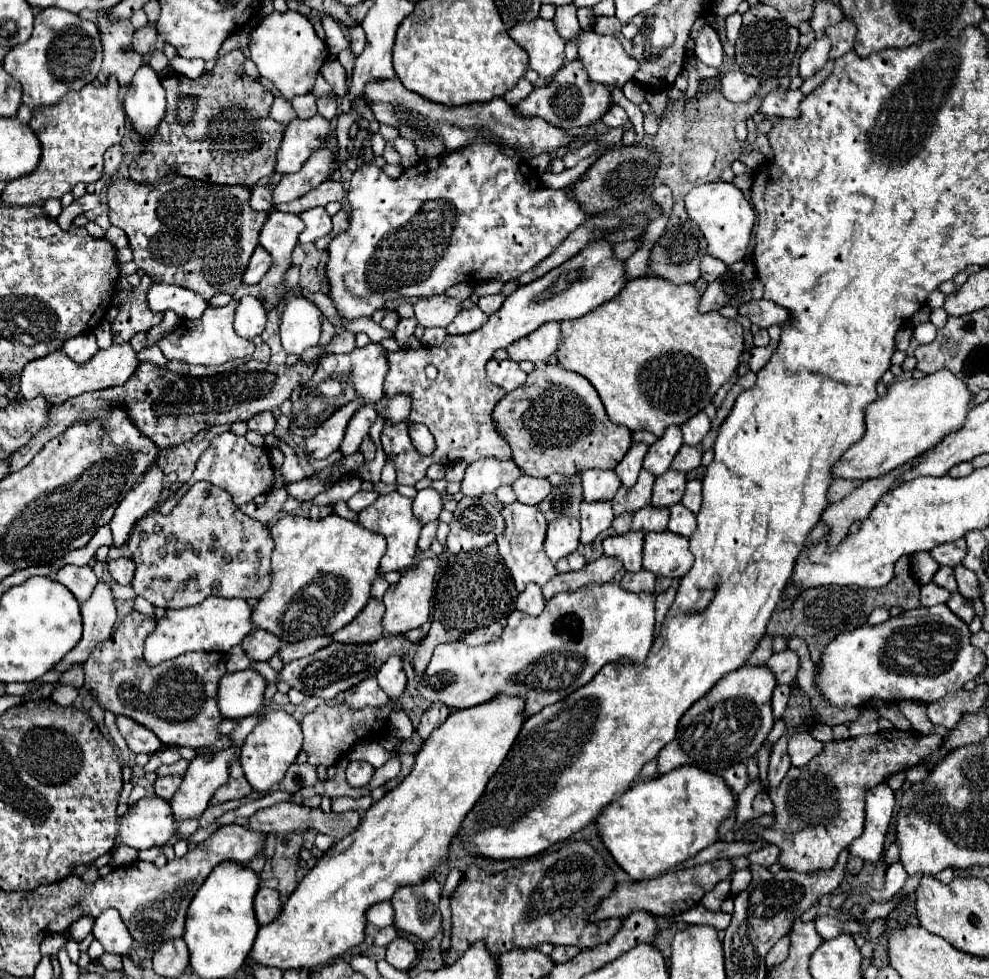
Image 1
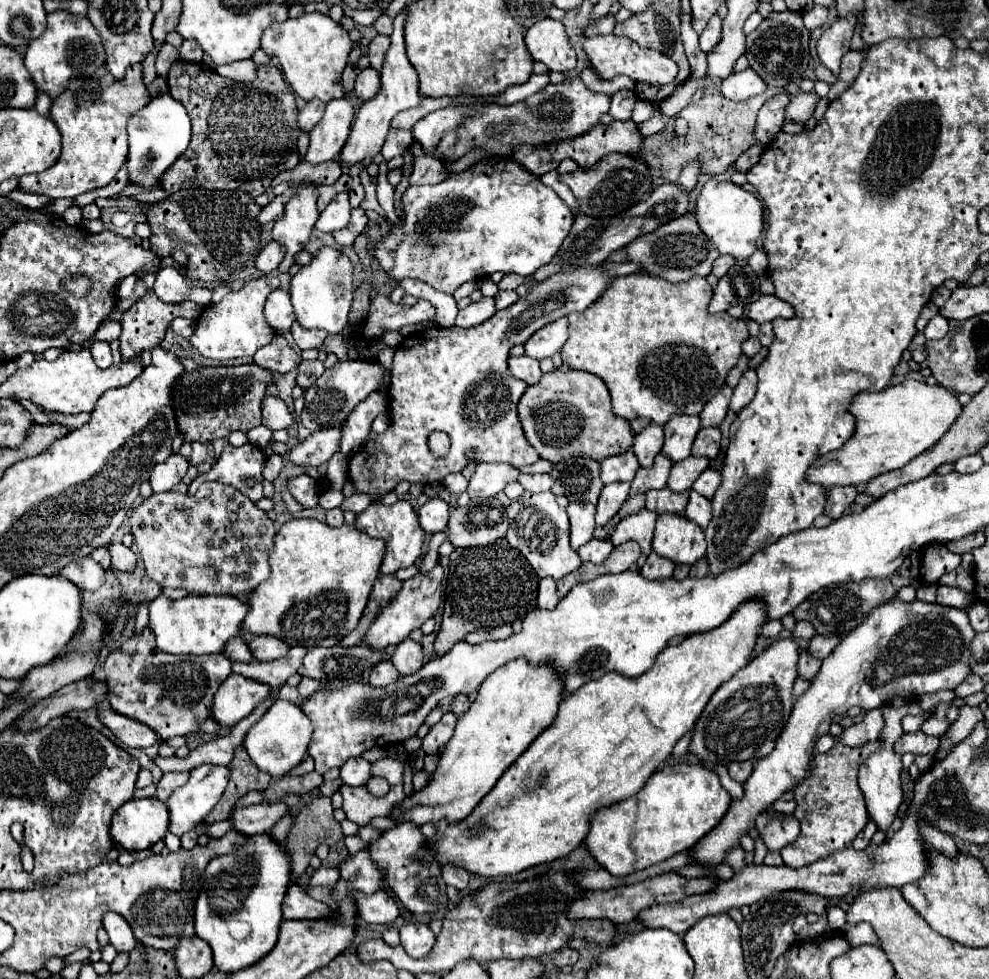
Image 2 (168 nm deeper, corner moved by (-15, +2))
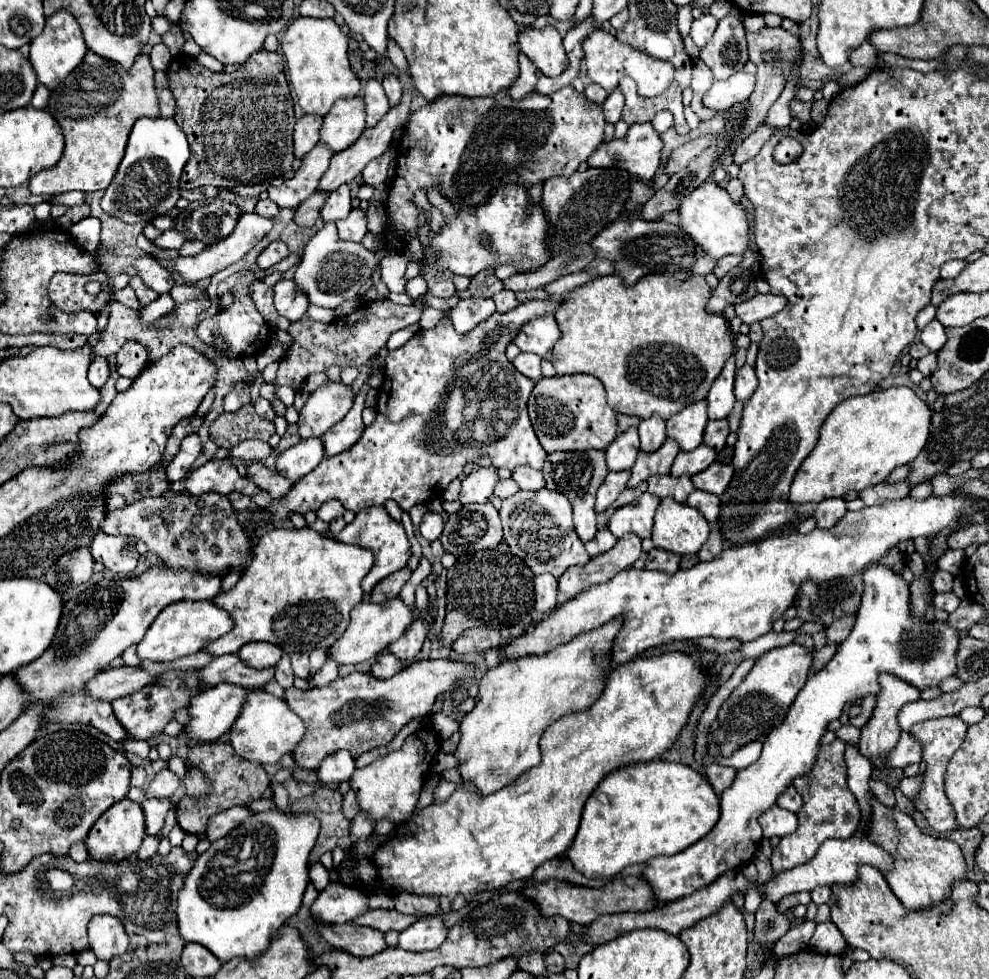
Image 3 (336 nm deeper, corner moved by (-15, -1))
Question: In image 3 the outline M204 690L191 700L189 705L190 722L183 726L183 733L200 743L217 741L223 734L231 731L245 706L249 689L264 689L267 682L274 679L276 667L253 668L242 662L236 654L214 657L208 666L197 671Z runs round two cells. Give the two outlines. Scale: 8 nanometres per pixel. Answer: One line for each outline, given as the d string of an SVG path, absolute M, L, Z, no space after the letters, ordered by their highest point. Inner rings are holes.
M236 654L214 657L208 666L197 671L204 688L221 683L235 684L245 689L264 689L267 682L274 679L276 667L253 668L242 662Z
M221 683L217 686L206 687L191 700L189 705L190 722L183 726L183 733L200 743L217 741L223 734L231 731L242 708L247 701L249 689L235 684Z

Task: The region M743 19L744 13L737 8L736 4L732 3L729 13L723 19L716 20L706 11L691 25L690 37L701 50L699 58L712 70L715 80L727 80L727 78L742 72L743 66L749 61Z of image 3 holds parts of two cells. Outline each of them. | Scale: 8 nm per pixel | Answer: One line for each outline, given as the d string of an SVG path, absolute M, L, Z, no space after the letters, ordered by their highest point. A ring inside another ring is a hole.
M732 3L727 16L718 25L709 42L701 48L699 58L709 66L715 80L727 80L743 71L749 61L744 13Z
M707 11L703 16L697 18L690 29L690 37L698 48L703 48L706 42L711 40L718 25L718 20Z

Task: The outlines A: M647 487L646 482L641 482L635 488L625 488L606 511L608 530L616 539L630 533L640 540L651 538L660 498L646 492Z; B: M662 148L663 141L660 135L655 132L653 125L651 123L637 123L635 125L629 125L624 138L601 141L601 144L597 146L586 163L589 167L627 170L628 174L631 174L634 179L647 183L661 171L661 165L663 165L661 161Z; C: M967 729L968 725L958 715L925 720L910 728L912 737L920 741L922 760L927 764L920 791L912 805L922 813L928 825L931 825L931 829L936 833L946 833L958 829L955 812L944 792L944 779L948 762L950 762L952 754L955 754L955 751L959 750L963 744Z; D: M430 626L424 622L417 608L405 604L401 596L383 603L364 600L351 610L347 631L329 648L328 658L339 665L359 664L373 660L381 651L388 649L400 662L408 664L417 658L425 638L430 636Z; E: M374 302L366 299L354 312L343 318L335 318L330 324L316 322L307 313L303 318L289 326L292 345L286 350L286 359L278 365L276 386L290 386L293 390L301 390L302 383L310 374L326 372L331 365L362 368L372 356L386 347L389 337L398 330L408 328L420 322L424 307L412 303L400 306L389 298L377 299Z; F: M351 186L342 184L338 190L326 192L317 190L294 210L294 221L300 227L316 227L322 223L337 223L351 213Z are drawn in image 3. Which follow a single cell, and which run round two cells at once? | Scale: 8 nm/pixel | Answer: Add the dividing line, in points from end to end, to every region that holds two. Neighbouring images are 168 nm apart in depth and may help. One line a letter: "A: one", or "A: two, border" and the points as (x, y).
A: two, border (645, 490), (635, 501), (622, 505), (609, 518)
B: one
C: one
D: two, border (413, 608), (415, 619), (406, 628), (405, 632), (393, 641), (388, 648)
E: one
F: two, border (330, 193), (319, 210), (319, 223)

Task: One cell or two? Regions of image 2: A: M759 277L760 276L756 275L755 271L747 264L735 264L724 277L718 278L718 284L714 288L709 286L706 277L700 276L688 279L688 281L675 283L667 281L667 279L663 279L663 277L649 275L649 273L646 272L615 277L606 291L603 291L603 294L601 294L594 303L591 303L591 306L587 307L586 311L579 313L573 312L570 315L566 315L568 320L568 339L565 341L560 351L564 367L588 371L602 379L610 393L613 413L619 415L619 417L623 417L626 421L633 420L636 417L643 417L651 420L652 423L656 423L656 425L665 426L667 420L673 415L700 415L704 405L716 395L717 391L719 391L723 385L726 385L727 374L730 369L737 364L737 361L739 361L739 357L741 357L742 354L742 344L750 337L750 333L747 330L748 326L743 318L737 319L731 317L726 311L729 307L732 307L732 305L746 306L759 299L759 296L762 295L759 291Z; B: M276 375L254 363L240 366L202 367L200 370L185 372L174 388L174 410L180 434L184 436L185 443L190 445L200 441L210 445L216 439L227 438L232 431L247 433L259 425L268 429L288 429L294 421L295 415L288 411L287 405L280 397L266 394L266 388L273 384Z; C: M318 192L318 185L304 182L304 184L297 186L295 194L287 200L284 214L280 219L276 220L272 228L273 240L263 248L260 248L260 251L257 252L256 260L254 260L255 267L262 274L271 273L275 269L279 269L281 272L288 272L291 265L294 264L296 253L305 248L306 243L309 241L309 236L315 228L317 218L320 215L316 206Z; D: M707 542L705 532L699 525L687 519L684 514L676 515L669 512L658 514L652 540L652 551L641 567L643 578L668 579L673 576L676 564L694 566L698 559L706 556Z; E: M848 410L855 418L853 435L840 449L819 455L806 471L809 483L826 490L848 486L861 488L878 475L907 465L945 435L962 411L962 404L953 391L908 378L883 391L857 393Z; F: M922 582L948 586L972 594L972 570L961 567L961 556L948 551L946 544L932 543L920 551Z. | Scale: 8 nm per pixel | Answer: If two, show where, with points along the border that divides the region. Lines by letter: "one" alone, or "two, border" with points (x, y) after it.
A: two, border (714, 288), (707, 309), (712, 313), (725, 312)
B: two, border (265, 393), (260, 400), (262, 424)
C: two, border (273, 240), (282, 244), (285, 250), (278, 268)
D: two, border (652, 549), (661, 556), (670, 558), (675, 564)
E: one
F: two, border (960, 566), (945, 572), (937, 580), (938, 583)

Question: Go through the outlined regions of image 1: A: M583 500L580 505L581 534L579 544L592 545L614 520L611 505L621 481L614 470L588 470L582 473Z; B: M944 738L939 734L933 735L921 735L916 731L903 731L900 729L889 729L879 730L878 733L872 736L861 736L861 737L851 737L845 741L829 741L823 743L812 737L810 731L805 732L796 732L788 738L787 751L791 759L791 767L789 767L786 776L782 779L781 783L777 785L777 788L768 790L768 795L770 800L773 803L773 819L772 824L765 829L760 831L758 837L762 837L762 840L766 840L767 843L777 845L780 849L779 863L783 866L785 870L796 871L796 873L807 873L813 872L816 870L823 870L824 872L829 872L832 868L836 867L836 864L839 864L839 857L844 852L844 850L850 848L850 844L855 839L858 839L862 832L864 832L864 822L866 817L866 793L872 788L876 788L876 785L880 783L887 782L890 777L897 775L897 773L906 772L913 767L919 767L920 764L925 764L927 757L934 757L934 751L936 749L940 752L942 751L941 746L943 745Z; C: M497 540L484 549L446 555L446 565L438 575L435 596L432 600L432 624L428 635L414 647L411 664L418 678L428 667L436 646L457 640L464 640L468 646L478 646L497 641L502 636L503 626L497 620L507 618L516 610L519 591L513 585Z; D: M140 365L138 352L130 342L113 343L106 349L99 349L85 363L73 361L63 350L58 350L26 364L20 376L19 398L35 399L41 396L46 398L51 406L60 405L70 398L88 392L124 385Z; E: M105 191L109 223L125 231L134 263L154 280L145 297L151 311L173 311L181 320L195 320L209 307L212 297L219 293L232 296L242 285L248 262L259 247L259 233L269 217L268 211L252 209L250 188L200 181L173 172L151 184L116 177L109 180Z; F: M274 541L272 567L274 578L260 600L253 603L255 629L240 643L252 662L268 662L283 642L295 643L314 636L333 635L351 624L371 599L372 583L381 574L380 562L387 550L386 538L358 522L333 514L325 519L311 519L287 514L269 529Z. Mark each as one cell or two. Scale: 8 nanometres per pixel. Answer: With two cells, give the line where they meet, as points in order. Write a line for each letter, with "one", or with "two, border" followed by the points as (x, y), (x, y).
A: two, border (582, 500), (592, 503), (598, 501), (610, 502)
B: two, border (823, 743), (819, 752), (807, 763), (791, 766)
C: two, border (496, 621), (473, 629), (463, 639)
D: one
E: two, border (154, 283), (167, 282), (184, 286), (197, 292), (207, 302)
F: two, border (255, 628), (263, 628), (272, 632), (282, 642)

